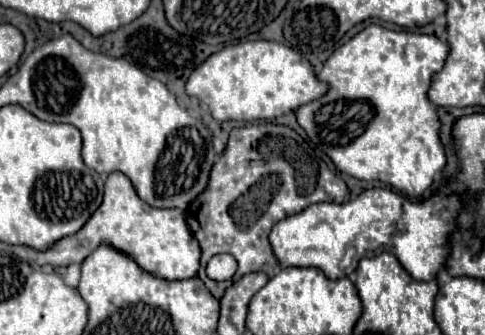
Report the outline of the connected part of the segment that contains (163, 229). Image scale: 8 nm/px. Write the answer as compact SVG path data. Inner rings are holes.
M111 173L105 181L103 203L89 221L73 235L55 241L45 251L33 251L37 265L69 265L81 263L93 249L107 243L131 257L143 271L161 279L189 279L199 269L199 243L185 223L181 209L155 209L141 201L123 173Z

